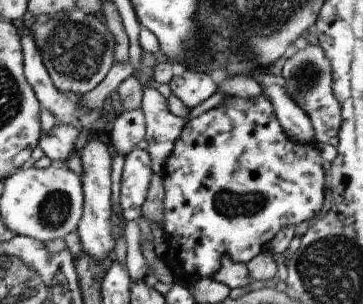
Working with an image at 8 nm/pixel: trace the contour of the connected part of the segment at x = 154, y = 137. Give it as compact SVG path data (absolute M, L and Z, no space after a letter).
M145 86L144 87L144 100L142 101L141 109L146 115L146 141L148 142L148 150L152 157L153 169L155 174L163 175L165 164L169 159L171 153L173 153L175 144L177 140L181 137L183 130L185 129L186 123L189 120L195 119L200 115L203 115L205 112L208 112L211 107L217 107L221 105L227 96L224 93L221 93L221 90L218 90L217 93L211 99L205 101L201 105L198 105L196 108L193 108L189 113L184 117L176 117L169 111L169 103L167 99L157 91L156 87Z

